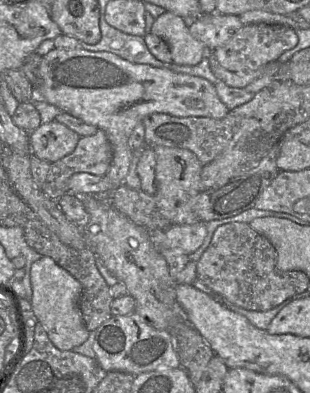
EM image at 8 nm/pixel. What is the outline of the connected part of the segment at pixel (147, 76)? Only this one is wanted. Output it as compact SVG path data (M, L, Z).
M80 46L75 49L53 48L42 57L38 68L42 76L42 84L34 88L35 97L55 105L63 112L86 124L96 126L106 133L113 152L112 162L106 173L106 178L112 184L112 191L125 181L133 155L129 147L129 137L137 124L146 116L153 113L166 113L175 117L224 119L230 111L219 99L214 84L202 77L177 73L147 64L131 63L111 52L93 52Z

